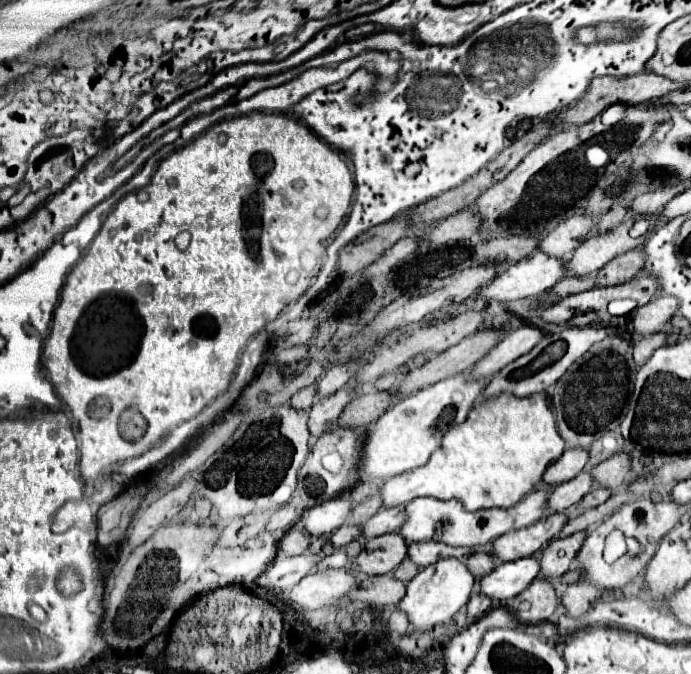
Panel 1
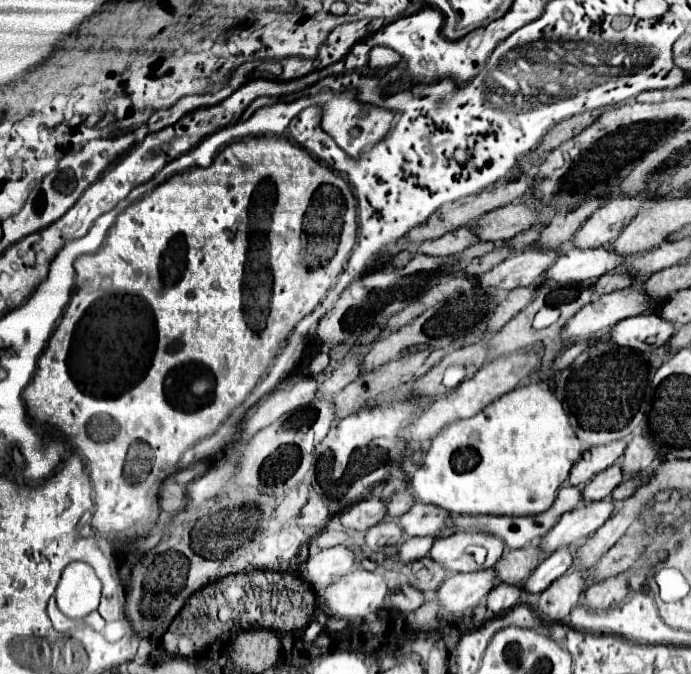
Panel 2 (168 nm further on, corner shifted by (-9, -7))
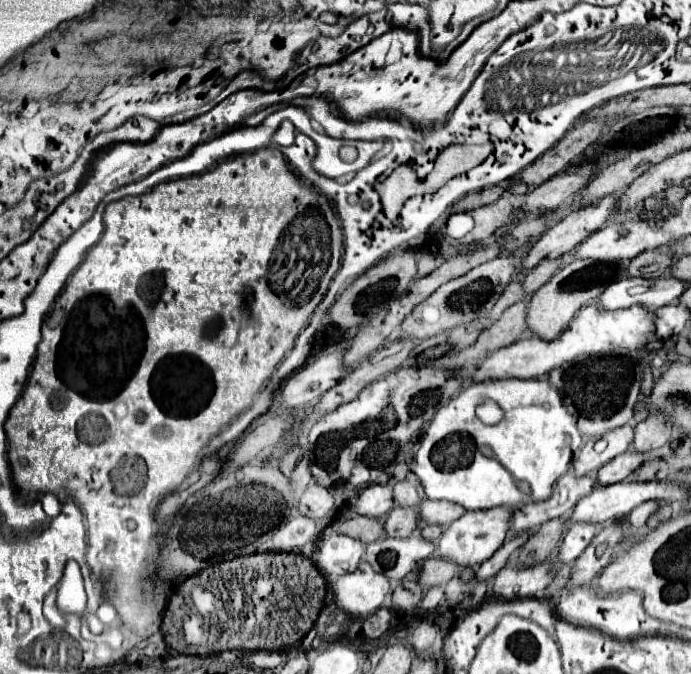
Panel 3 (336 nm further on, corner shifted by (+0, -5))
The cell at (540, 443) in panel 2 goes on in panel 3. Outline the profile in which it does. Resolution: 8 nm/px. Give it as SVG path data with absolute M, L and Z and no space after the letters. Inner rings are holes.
M490 380L472 384L436 412L428 430L422 434L414 460L414 474L430 500L448 500L466 510L494 506L516 508L518 504L542 502L552 494L552 484L566 474L578 444L580 432L576 430L576 418L566 412L558 390L546 380Z

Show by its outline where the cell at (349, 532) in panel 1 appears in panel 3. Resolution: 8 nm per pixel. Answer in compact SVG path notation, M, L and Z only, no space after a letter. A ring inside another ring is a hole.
M392 508L384 522L384 536L408 538L416 528L418 524L414 508Z

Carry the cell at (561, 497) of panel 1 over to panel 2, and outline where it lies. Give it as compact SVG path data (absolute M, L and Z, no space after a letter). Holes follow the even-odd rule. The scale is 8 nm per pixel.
M619 464L609 466L609 470L603 470L601 474L597 474L587 486L585 486L585 500L589 502L597 502L603 500L607 496L611 496L611 492L623 482L623 470Z

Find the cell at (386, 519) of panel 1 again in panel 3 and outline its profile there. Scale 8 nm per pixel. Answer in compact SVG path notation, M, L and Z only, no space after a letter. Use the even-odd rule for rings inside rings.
M422 500L416 508L420 516L420 526L426 524L442 524L448 526L452 520L458 520L466 510L452 502L440 502L440 500Z

